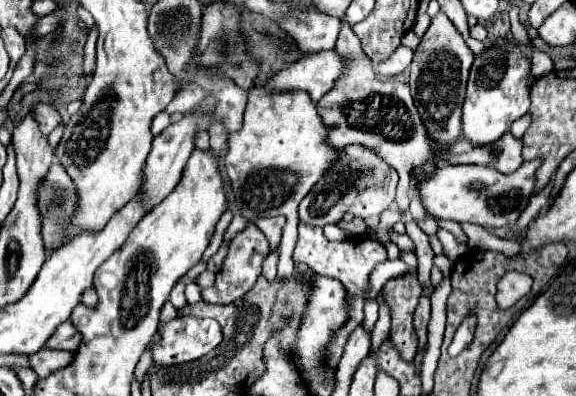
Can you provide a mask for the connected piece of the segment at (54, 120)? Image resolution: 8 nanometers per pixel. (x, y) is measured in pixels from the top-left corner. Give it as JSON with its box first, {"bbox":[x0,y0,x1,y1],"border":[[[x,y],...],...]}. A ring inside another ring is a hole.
{"bbox":[31,101,61,135],"border":[[[39,101],[39,103],[33,105],[31,111],[33,111],[33,117],[37,119],[39,129],[41,129],[43,135],[49,135],[61,123],[61,115],[51,103],[41,103]]]}

